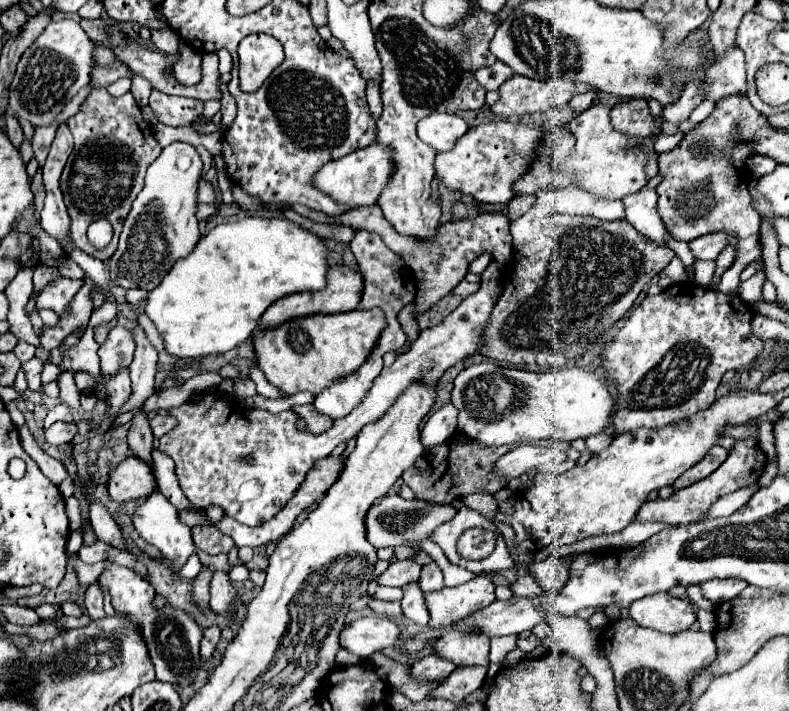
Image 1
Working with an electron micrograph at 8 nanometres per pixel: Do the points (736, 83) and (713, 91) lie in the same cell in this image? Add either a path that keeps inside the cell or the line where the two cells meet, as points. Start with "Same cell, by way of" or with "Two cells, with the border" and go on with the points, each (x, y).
Same cell, by way of (736, 84)

